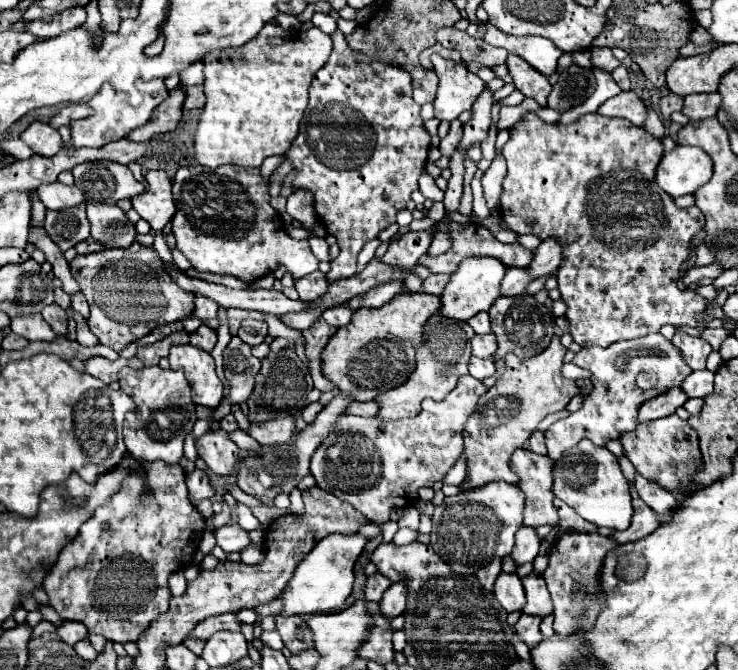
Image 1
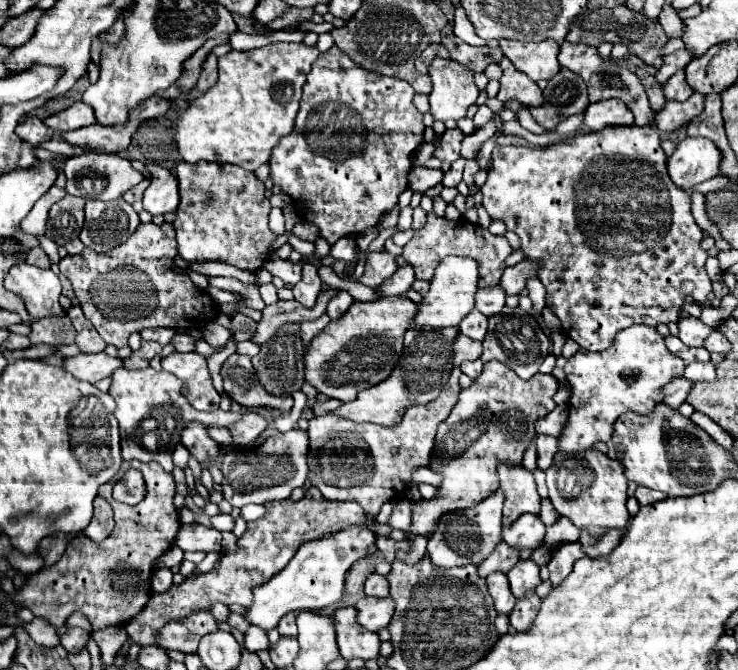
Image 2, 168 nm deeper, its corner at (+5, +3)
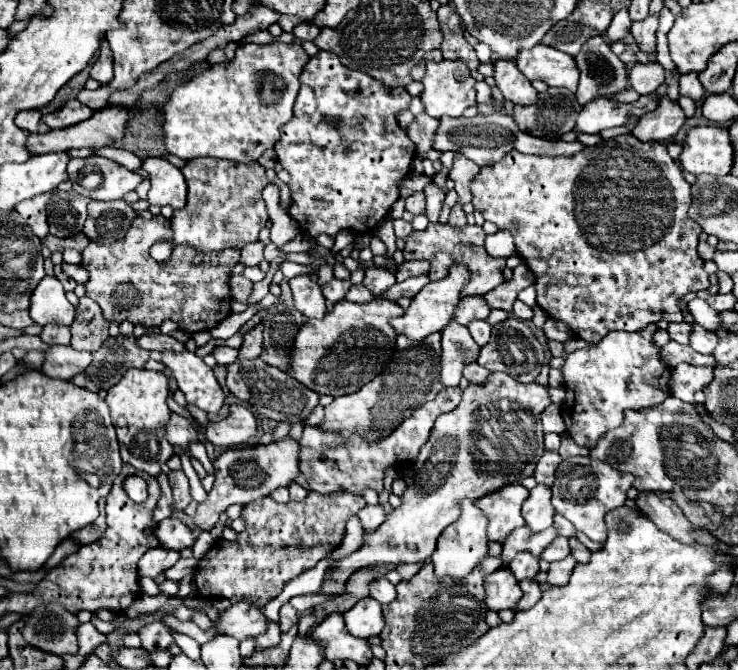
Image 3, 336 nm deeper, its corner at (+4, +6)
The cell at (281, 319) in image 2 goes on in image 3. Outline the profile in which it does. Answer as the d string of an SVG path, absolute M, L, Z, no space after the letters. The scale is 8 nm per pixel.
M262 322L258 326L254 326L250 332L244 334L244 342L240 348L240 356L242 358L258 358L260 350L262 350Z

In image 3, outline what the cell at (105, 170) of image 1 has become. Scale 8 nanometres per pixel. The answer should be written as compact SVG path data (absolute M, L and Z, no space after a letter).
M102 156L70 158L68 178L74 184L74 192L94 200L118 200L126 192L136 190L136 186L142 182L138 172L132 172L122 164Z

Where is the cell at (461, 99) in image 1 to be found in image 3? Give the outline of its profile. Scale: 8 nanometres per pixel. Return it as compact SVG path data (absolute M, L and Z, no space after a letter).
M428 62L426 76L422 80L424 92L422 102L426 114L432 118L440 116L462 116L462 112L476 104L476 80L462 62Z

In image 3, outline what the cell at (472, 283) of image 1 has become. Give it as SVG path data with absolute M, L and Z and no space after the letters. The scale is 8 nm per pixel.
M452 264L450 270L448 270L448 274L442 280L428 282L412 298L412 304L406 308L406 312L402 316L394 318L390 324L394 326L394 330L398 330L398 334L406 334L410 340L416 340L416 342L424 340L432 332L444 330L444 326L454 320L454 312L458 308L460 294L466 288L468 282L470 282L470 270L468 270L468 266L466 264Z

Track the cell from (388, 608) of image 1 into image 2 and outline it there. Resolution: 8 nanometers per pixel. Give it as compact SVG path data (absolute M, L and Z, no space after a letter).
M363 597L355 603L357 609L357 621L363 625L363 629L371 633L379 633L385 629L393 617L395 601L391 597L387 599L375 599L375 597Z

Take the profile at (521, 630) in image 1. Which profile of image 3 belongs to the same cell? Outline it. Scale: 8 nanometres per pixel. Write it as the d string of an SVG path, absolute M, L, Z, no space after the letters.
M522 580L520 582L520 588L522 588L524 596L516 604L516 610L526 610L526 608L534 606L538 602L538 598L542 596L542 590L540 590L540 586L534 580Z

